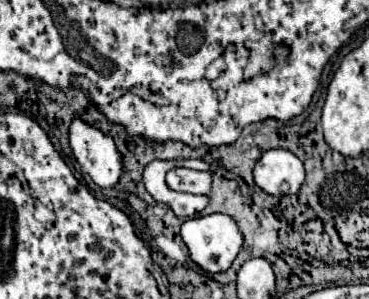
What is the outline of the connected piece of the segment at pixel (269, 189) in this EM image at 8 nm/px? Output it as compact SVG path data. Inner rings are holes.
M269 149L253 169L255 185L267 195L295 195L305 181L305 169L299 157L285 149Z

